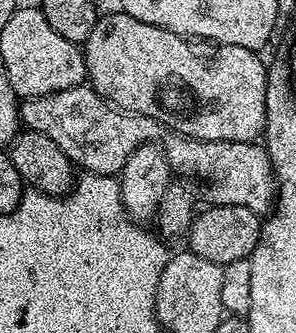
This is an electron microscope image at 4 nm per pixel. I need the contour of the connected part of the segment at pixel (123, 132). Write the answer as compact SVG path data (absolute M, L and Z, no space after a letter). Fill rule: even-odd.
M81 86L71 88L70 90L58 90L54 94L46 94L45 96L29 96L20 105L20 122L21 125L29 132L37 132L46 138L50 138L50 142L54 142L54 146L58 146L58 150L62 150L62 154L66 154L66 158L72 161L77 169L84 172L93 172L99 176L116 176L126 166L126 162L134 154L134 150L138 150L144 144L158 144L164 150L164 157L168 160L168 166L173 173L184 176L198 176L202 180L208 181L208 196L213 205L225 204L226 206L246 206L246 210L257 214L268 214L273 211L276 202L276 193L278 185L276 183L276 173L272 166L272 157L268 155L267 147L261 146L256 142L233 142L231 140L192 140L189 136L181 136L180 133L171 131L159 124L154 118L143 116L137 112L126 112L122 108L116 107L114 104L108 103L103 96L98 95L91 86Z

